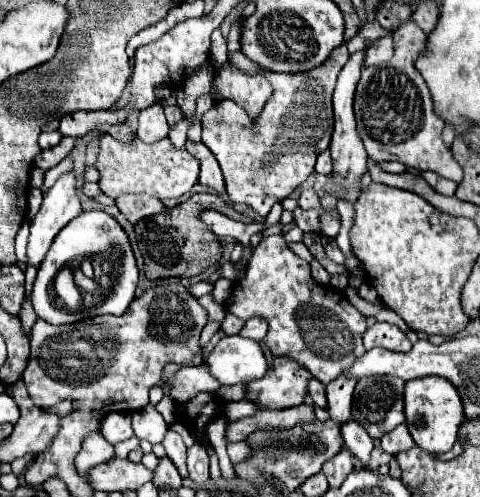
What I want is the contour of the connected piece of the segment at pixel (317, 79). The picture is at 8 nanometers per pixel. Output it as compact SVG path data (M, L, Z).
M342 45L334 49L330 59L322 67L314 71L262 73L241 51L229 54L228 59L232 64L241 68L244 73L263 74L274 89L270 101L266 101L262 113L256 117L256 125L240 105L234 105L234 101L220 101L202 117L202 143L218 159L226 181L226 195L232 203L244 203L252 207L260 217L266 217L276 201L287 198L310 177L314 155L329 148L326 142L331 138L334 125L332 91L340 69L348 61L348 55L350 53L346 45Z

